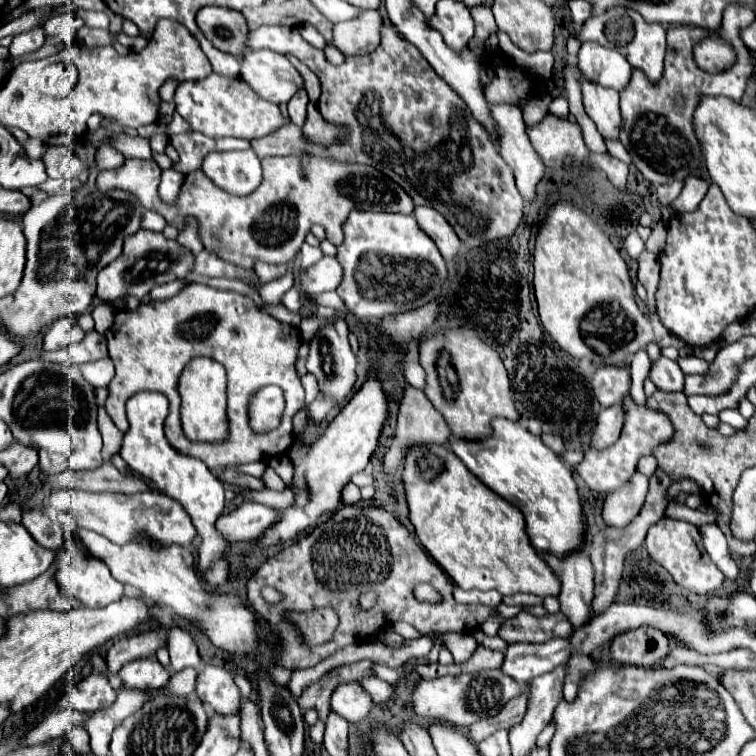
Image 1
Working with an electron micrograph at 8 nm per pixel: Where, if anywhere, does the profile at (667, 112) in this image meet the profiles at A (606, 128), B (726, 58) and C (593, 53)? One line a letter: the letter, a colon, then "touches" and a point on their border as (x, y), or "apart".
A: touches (619, 114)
B: touches (708, 72)
C: touches (628, 80)

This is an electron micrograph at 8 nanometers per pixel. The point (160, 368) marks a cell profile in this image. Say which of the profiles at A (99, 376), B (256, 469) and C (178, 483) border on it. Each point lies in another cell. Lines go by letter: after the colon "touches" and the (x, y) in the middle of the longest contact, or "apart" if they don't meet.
A: touches (113, 368)
B: touches (247, 463)
C: touches (164, 426)

